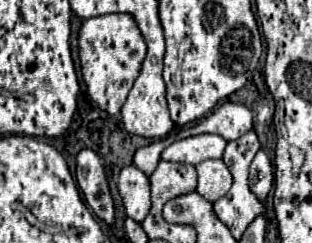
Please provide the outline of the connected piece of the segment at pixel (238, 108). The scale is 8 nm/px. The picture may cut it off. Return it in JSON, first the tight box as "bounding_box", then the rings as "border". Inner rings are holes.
{"bounding_box":[178,103,252,141],"border":[[[224,103],[210,117],[206,115],[200,123],[178,127],[178,135],[200,135],[200,133],[216,133],[226,141],[238,139],[240,135],[252,129],[252,111],[240,103]]]}

